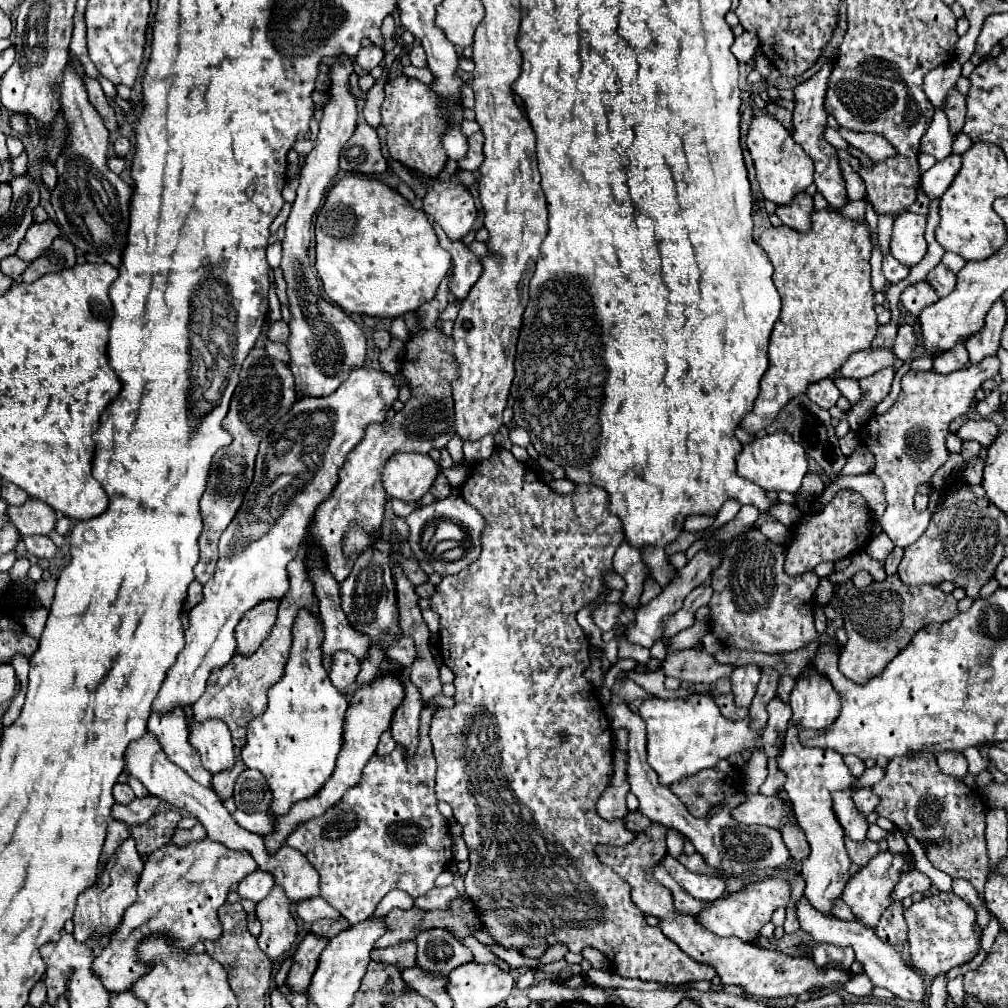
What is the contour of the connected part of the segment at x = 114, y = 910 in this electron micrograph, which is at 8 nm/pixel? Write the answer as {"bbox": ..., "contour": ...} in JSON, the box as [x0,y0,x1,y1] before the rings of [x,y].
{"bbox":[74,837,144,949],"contour":[[[128,837],[116,849],[112,859],[106,863],[106,869],[104,869],[102,877],[98,879],[98,883],[78,897],[78,907],[74,911],[76,941],[86,943],[90,937],[94,937],[94,933],[106,933],[106,937],[102,937],[102,949],[112,941],[118,925],[122,923],[126,909],[136,901],[136,881],[138,881],[142,869],[144,869],[144,861],[142,861],[142,857],[136,855],[134,839]]]}

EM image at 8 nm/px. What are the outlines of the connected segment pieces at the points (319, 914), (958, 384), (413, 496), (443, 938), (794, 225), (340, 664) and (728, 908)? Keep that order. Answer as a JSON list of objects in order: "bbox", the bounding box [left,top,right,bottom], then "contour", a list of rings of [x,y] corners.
[{"bbox":[296,897,342,923],"contour":[[[322,897],[296,903],[296,913],[306,923],[314,923],[318,919],[332,919],[334,921],[334,919],[342,917],[334,907],[330,907],[328,901],[322,901]]]},{"bbox":[858,357,1000,547],"contour":[[[996,357],[992,361],[982,361],[980,365],[972,365],[950,375],[938,375],[934,371],[908,371],[902,377],[902,391],[894,405],[882,415],[874,413],[858,431],[860,443],[866,445],[876,459],[874,475],[884,483],[888,507],[880,517],[880,525],[894,545],[906,547],[926,531],[930,513],[914,511],[916,489],[920,483],[930,483],[936,469],[946,463],[946,435],[950,423],[958,415],[968,413],[974,399],[972,393],[982,385],[982,381],[994,379],[998,373],[1000,361]]]},{"bbox":[382,453,438,503],"contour":[[[394,453],[384,465],[382,481],[388,497],[398,497],[412,503],[430,489],[436,475],[438,465],[430,455]]]},{"bbox":[414,929,472,975],"contour":[[[426,929],[414,939],[418,945],[418,967],[426,973],[448,975],[454,967],[470,963],[472,951],[444,929]]]},{"bbox":[776,193,814,233],"contour":[[[798,193],[790,205],[782,205],[776,209],[776,215],[780,221],[800,233],[808,233],[812,227],[812,211],[814,211],[814,201],[808,193]]]},{"bbox":[330,651,360,691],"contour":[[[348,651],[334,653],[330,681],[338,691],[344,691],[350,685],[354,685],[358,673],[360,673],[360,661],[352,653],[348,653]]]},{"bbox":[696,879,790,941],"contour":[[[768,879],[768,881],[756,881],[748,887],[744,887],[738,893],[724,895],[718,901],[714,901],[710,907],[702,909],[696,915],[696,921],[704,927],[712,929],[714,935],[722,937],[746,937],[746,941],[752,941],[758,937],[762,925],[766,925],[772,917],[772,913],[782,905],[786,907],[790,901],[790,885],[782,879]]]}]

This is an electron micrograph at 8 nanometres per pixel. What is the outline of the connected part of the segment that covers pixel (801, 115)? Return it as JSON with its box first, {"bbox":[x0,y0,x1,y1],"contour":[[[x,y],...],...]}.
{"bbox":[792,57,848,209],"contour":[[[834,57],[822,65],[822,69],[810,77],[808,81],[800,83],[794,87],[794,111],[792,111],[792,139],[802,145],[802,149],[810,155],[810,159],[814,161],[816,173],[814,173],[814,183],[818,187],[818,191],[824,195],[824,199],[830,203],[830,207],[842,209],[848,203],[848,195],[846,195],[846,185],[844,185],[844,177],[842,177],[842,167],[840,167],[840,159],[836,153],[836,147],[832,147],[826,139],[824,139],[824,129],[826,129],[826,111],[824,111],[824,95],[826,95],[826,83],[828,77],[832,73],[832,65],[834,65]]]}

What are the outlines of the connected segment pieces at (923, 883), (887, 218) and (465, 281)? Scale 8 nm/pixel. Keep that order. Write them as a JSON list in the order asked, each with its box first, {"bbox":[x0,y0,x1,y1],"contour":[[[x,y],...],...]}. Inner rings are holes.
[{"bbox":[890,871,932,903],"contour":[[[910,871],[910,873],[902,873],[902,877],[900,877],[900,881],[898,881],[898,885],[894,887],[894,891],[892,891],[892,895],[890,895],[890,899],[892,899],[892,903],[896,903],[896,901],[902,901],[904,897],[910,897],[912,893],[916,893],[916,891],[920,891],[920,893],[924,893],[924,891],[928,891],[928,887],[932,885],[932,881],[924,875],[924,873],[920,873],[920,871]]]},{"bbox":[878,213,894,255],"contour":[[[888,213],[878,215],[878,235],[880,235],[880,247],[882,247],[884,255],[886,255],[886,247],[890,247],[888,241],[890,241],[890,233],[892,233],[892,221],[894,221],[894,217]]]},{"bbox":[434,225,482,301],"contour":[[[434,225],[440,245],[452,255],[452,277],[448,283],[448,291],[456,299],[462,301],[468,295],[468,291],[472,289],[472,285],[478,281],[478,277],[482,273],[482,265],[480,265],[480,259],[476,255],[472,255],[462,241],[450,241],[444,235],[444,231],[438,227],[440,225]]]}]

